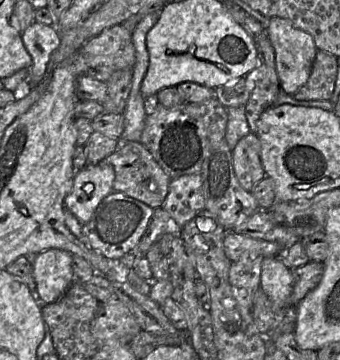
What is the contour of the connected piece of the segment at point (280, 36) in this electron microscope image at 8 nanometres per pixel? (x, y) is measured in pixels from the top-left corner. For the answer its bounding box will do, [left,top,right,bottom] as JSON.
[265,17,317,96]

